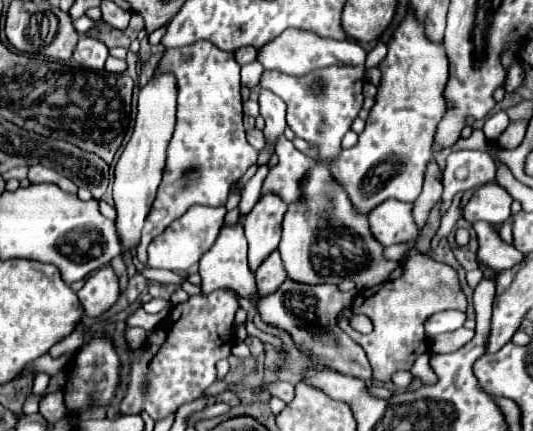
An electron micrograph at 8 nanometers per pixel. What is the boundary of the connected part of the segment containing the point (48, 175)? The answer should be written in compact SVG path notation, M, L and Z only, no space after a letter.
M30 165L30 169L28 169L28 179L30 179L30 183L54 183L54 185L58 185L62 191L66 191L66 193L76 193L78 191L78 187L70 181L70 179L66 179L64 175L60 175L58 171L54 171L54 169L50 169L50 167L44 167L44 165Z

